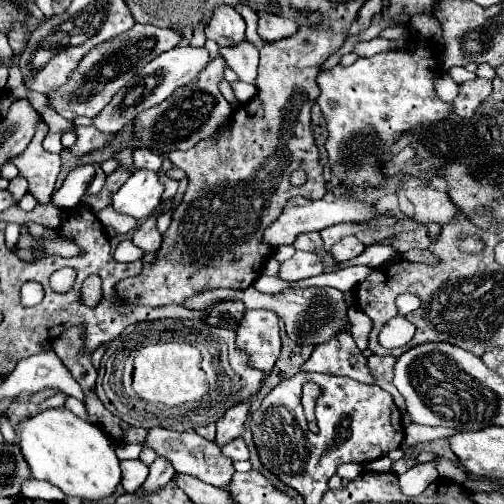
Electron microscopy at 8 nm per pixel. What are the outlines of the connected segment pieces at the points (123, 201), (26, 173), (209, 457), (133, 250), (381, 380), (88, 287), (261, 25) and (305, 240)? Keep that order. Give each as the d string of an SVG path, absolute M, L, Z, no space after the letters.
M138 170L114 194L112 208L118 214L142 220L142 218L148 218L160 206L162 192L164 192L164 186L158 180L156 172Z
M46 122L36 124L36 132L28 148L12 158L12 164L28 180L30 192L38 198L40 204L50 202L58 172L60 172L60 154L50 154L42 148L46 136Z
M152 428L148 432L148 440L146 440L146 446L152 446L158 456L164 456L172 462L172 466L176 468L176 472L180 474L190 474L190 476L196 476L200 478L202 482L208 482L212 486L218 486L218 488L226 488L232 480L232 474L236 472L234 470L234 462L228 460L220 446L210 442L210 440L204 440L202 436L198 436L194 430L188 430L188 432L174 432L174 430L166 430L166 428Z
M122 240L114 252L114 258L120 262L134 262L134 260L142 260L144 252L140 248L136 248L130 240Z
M370 356L370 358L368 358L368 368L370 368L370 374L372 374L372 378L374 378L374 384L380 386L382 390L386 390L386 392L392 396L398 409L403 413L406 410L405 400L398 392L396 386L392 384L394 364L396 364L396 358L394 358L394 356L386 356L386 358Z
M90 276L90 278L86 278L84 280L84 284L82 284L82 302L84 304L88 304L88 306L96 306L96 304L100 304L100 300L102 300L102 284L100 284L100 278L98 276Z
M260 14L258 20L258 34L268 40L276 42L280 38L294 36L298 32L298 24L294 24L290 18L284 16L274 16L274 14Z
M318 232L302 234L300 238L296 238L294 248L298 248L298 250L306 250L306 252L320 252L320 250L322 250L322 238L320 238Z

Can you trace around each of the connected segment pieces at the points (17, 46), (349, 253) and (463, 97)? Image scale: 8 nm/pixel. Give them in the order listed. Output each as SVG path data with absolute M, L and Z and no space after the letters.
M22 26L12 28L12 30L8 32L8 42L10 42L14 54L20 54L20 52L24 50L24 46L26 46L26 32L24 32L24 28L22 28Z
M346 236L342 238L340 242L336 242L332 246L332 256L338 260L338 262L346 262L346 260L352 260L356 258L358 254L362 254L366 246L356 238L356 236Z
M476 78L476 80L462 82L458 86L460 86L460 94L452 102L454 110L462 118L472 118L474 110L480 106L480 102L484 102L490 96L490 92L492 92L492 80Z

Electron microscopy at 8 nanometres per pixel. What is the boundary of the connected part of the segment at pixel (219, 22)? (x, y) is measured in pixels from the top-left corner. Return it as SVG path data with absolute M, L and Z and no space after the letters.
M218 6L210 24L206 26L206 38L214 40L220 48L234 46L232 42L244 42L246 22L232 6Z

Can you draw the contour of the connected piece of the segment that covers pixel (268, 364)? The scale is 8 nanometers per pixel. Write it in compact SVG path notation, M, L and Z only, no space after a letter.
M248 310L236 330L236 348L248 354L252 368L268 376L280 354L278 316L270 310Z

